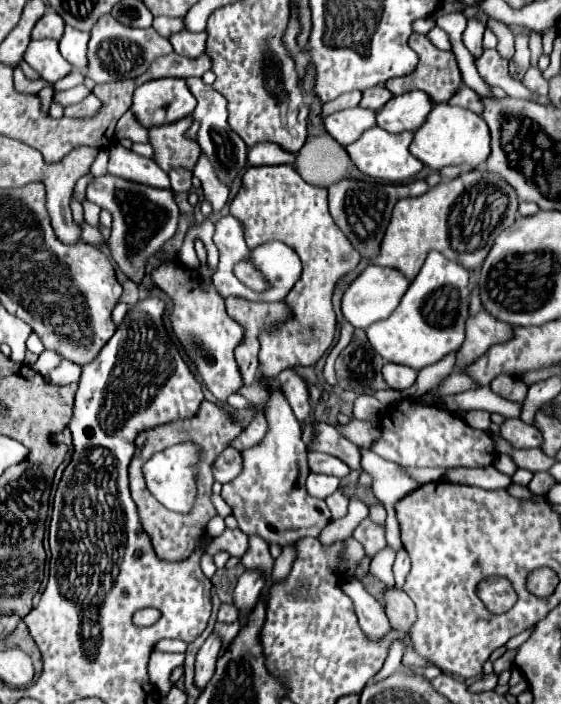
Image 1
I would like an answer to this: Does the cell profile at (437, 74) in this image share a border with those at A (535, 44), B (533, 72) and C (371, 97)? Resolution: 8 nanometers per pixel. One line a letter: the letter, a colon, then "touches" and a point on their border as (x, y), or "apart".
A: apart
B: apart
C: touches (388, 89)

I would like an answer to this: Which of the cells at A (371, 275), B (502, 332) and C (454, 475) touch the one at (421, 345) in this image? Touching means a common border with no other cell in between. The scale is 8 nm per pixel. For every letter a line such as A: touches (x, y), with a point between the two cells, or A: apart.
A: touches (394, 309)
B: touches (465, 334)
C: apart

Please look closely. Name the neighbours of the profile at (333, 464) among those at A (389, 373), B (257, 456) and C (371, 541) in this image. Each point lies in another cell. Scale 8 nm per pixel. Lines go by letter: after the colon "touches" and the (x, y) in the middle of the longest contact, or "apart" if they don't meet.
A: apart
B: touches (307, 462)
C: apart

